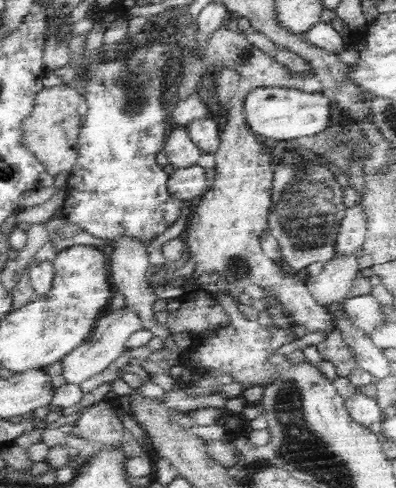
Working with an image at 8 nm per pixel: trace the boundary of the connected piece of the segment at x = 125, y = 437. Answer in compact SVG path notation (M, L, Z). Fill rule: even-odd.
M103 400L83 408L81 417L75 422L77 429L73 435L102 445L121 442L127 458L145 453L143 441L134 439L133 433L123 426L117 416L118 408L118 403L107 403Z

